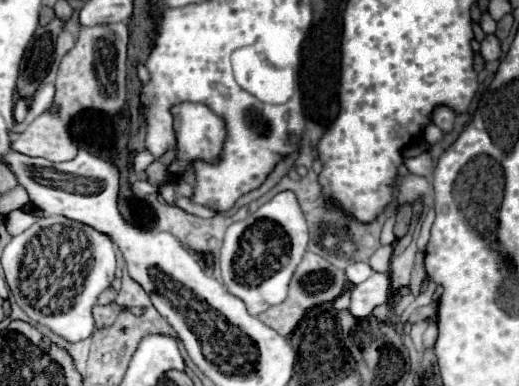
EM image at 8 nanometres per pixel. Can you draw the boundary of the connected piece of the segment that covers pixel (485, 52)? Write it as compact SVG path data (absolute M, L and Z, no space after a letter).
M487 36L487 38L481 42L481 56L483 56L487 62L495 62L495 60L499 60L499 58L503 56L497 36Z

